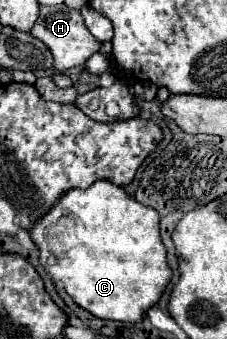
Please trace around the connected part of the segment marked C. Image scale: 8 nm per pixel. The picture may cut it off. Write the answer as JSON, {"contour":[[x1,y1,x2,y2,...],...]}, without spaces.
{"contour":[[96,180,86,190,66,190,56,204,30,226,30,238,40,252,40,264,52,276,54,282,62,282,64,290,74,302,86,308,90,314,106,320,138,322,144,312,158,302,162,290,172,278,172,270,166,262,166,250,160,240,158,212,132,200,122,186,108,180]]}

